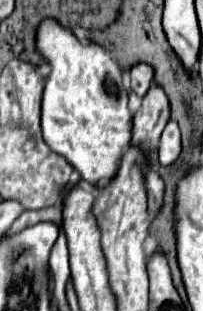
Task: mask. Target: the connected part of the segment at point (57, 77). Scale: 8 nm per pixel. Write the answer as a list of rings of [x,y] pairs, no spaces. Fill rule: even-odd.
[[[55,18],[41,20],[35,48],[51,66],[41,98],[41,130],[47,146],[63,154],[83,180],[91,184],[111,180],[123,148],[131,140],[131,114],[119,64],[111,60],[105,48],[95,42],[83,44]]]

